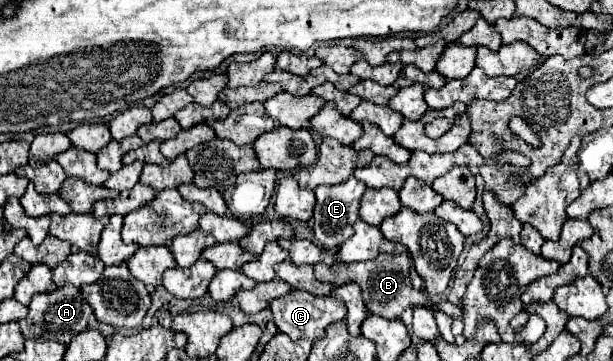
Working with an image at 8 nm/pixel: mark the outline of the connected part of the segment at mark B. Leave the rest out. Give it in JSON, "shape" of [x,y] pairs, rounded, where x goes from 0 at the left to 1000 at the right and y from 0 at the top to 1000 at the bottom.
{"shape":[[[620,704],[610,720],[600,726],[581,726],[581,731],[515,731],[512,737],[512,759],[522,781],[535,781],[535,787],[568,787],[568,781],[584,781],[591,792],[591,820],[597,837],[597,853],[604,859],[604,870],[617,870],[623,881],[633,886],[646,886],[653,881],[653,870],[669,853],[669,848],[698,848],[708,859],[718,925],[724,931],[728,947],[741,947],[741,925],[734,920],[737,909],[737,875],[728,875],[721,864],[715,864],[708,853],[708,842],[698,837],[698,825],[692,820],[688,803],[675,803],[669,792],[669,715],[662,704]]]}

